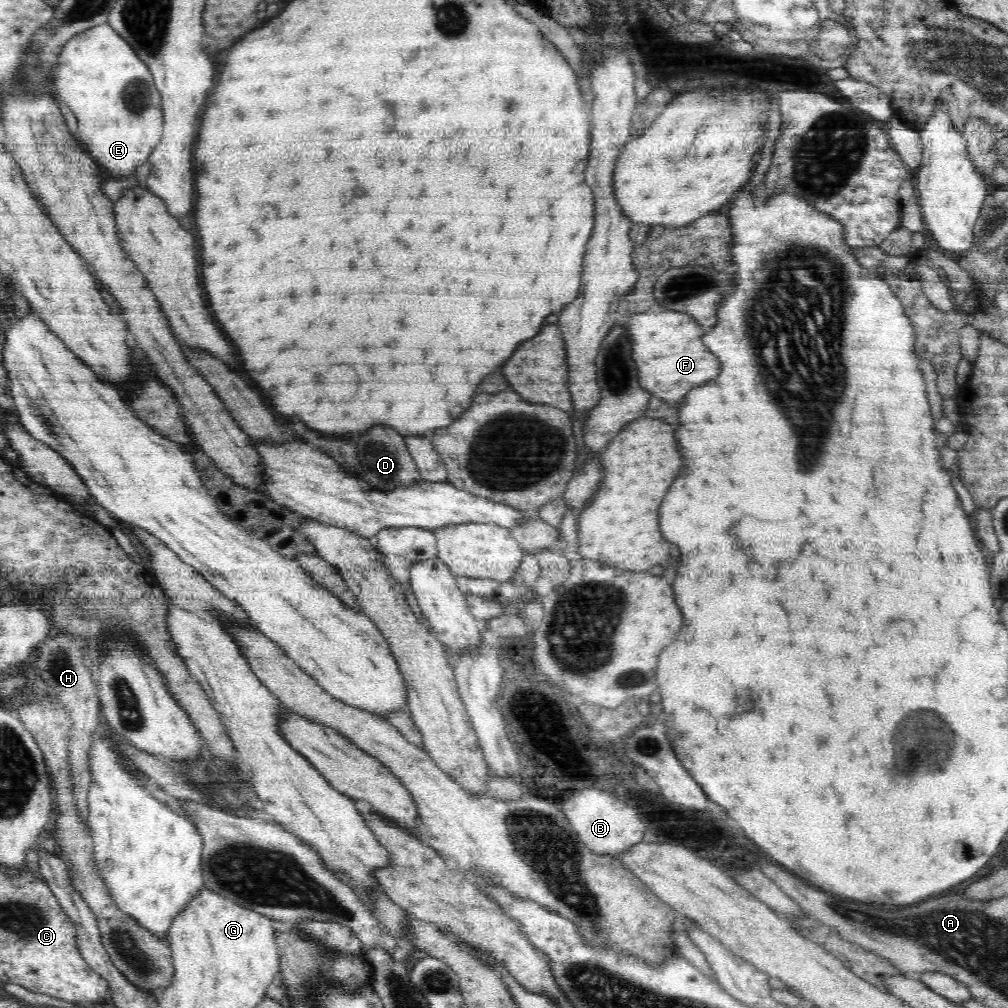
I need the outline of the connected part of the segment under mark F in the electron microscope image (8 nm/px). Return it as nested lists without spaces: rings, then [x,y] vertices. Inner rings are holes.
[[[647,310],[619,319],[617,323],[621,323],[630,336],[631,355],[636,363],[639,383],[652,397],[666,402],[680,400],[694,386],[702,386],[720,374],[718,358],[708,352],[700,340],[704,330],[685,312]]]

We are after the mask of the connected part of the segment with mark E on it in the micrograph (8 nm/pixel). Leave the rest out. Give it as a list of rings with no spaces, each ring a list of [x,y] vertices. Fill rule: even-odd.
[[[108,22],[68,40],[58,63],[55,89],[77,119],[78,142],[114,178],[134,175],[163,134],[162,99],[149,68]]]

